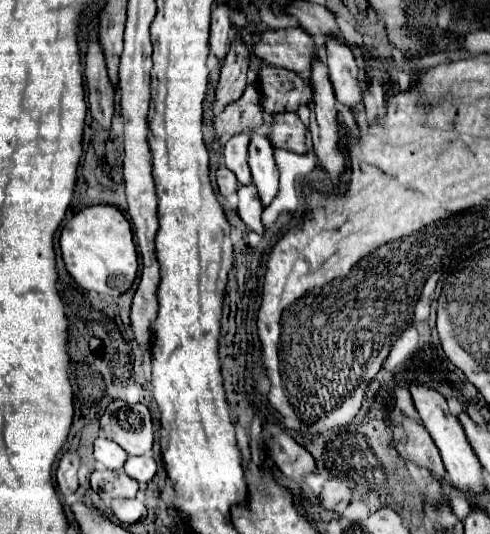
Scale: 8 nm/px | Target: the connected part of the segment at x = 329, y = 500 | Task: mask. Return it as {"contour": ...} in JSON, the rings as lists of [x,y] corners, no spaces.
{"contour":[[[329,479],[323,485],[323,491],[319,493],[319,501],[329,511],[335,511],[335,513],[345,511],[345,507],[351,501],[349,485],[345,481],[341,481],[341,479]]]}

